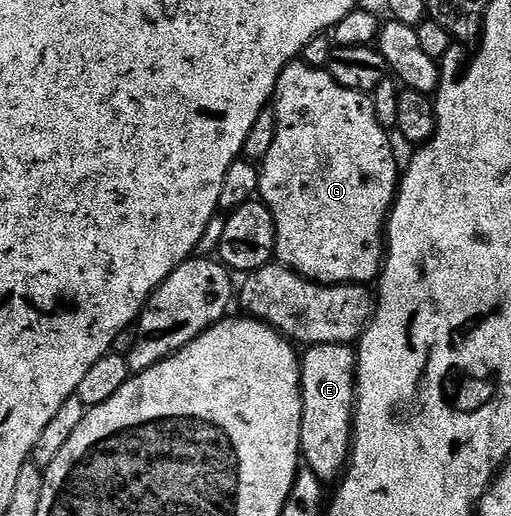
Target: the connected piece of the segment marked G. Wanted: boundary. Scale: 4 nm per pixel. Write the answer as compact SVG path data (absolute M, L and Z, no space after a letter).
M302 61L288 63L275 86L273 96L273 110L277 117L277 137L273 137L273 145L269 153L263 158L259 167L259 194L258 198L273 213L273 221L277 229L277 241L275 242L275 259L284 263L291 271L298 275L304 275L315 283L361 283L371 285L378 280L385 262L385 232L387 229L387 217L391 214L391 206L395 204L395 196L399 190L401 172L393 159L390 149L390 137L388 128L377 121L375 112L375 100L370 94L353 89L345 89L345 85L337 85L335 78L324 68L310 67Z

